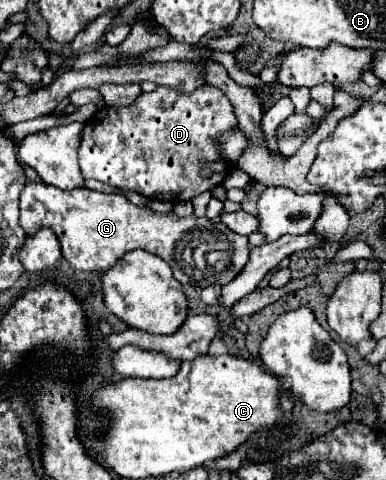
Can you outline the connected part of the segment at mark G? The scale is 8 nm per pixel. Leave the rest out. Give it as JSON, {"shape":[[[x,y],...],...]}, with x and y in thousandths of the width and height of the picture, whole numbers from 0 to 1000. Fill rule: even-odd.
{"shape":[[[73,379],[52,404],[57,475],[73,492],[98,483],[104,471],[135,475],[161,513],[161,533],[197,563],[264,563],[290,558],[326,525],[378,521],[430,542],[466,592],[539,600],[549,592],[585,596],[606,583],[642,546],[648,508],[642,492],[622,492],[585,475],[570,458],[513,450],[466,454],[451,442],[404,446],[378,429],[347,429],[321,408],[269,404],[233,392],[155,396],[124,383]],[[482,492],[482,508],[461,508]]]}

